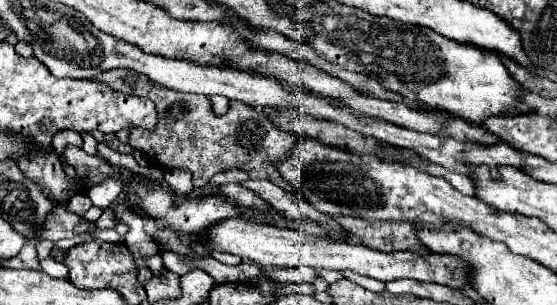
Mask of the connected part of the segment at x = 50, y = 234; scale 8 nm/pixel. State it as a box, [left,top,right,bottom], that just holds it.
[40,208,96,242]

